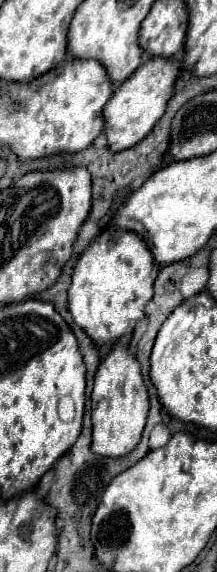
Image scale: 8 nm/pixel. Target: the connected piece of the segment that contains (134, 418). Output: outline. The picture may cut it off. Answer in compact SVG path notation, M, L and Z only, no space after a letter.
M116 343L106 359L100 361L94 389L92 389L92 451L104 457L120 457L130 453L140 441L148 415L148 389L142 379L142 367L138 357L130 351L130 345Z

